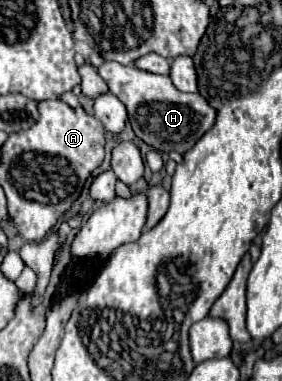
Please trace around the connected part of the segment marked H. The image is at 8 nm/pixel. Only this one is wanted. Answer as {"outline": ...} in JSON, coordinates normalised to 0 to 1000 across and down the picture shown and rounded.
{"outline":[[[365,163],[344,189],[379,215],[387,241],[443,273],[465,336],[486,362],[500,362],[557,399],[599,404],[606,394],[628,394],[635,404],[656,404],[762,320],[762,289],[734,273],[734,262],[699,241],[635,241],[599,199],[507,189],[422,163]]]}

